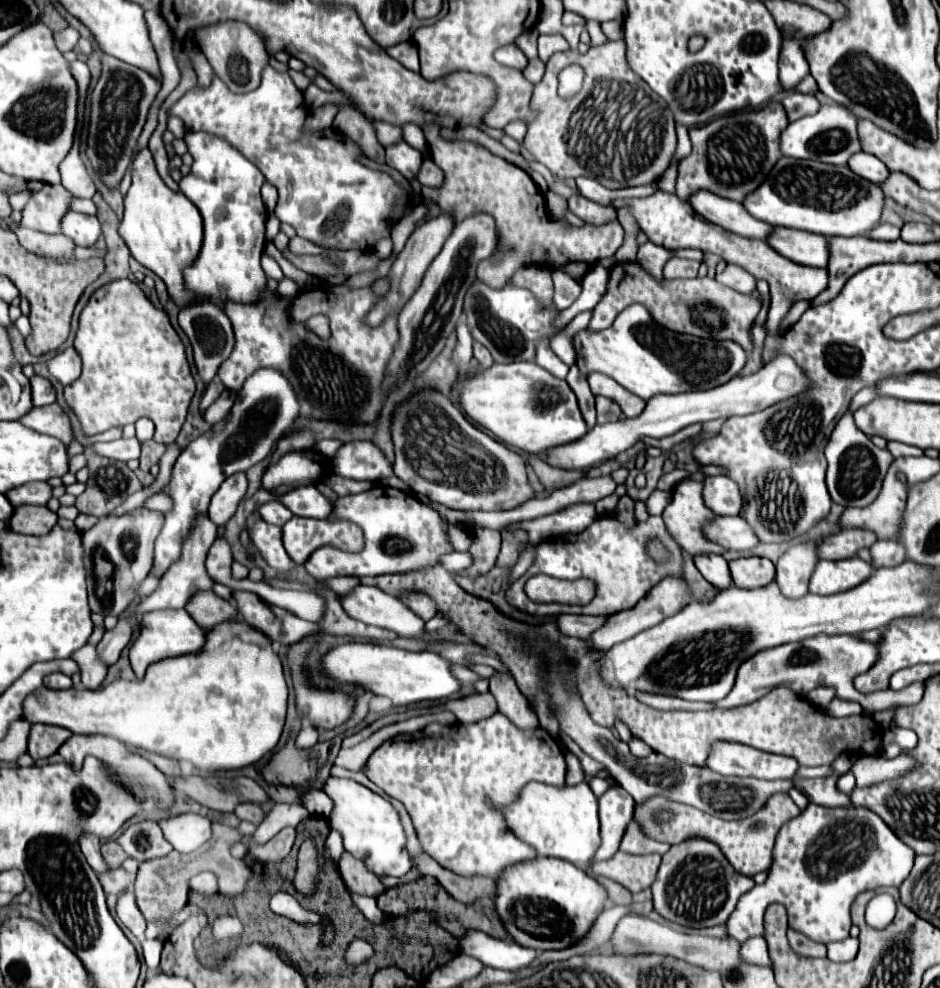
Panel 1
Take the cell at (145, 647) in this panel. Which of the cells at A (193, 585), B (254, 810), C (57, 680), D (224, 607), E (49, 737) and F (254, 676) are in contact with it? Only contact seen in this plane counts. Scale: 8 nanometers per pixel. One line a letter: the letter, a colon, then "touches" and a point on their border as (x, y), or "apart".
A: touches (156, 610)
B: apart
C: apart
D: touches (193, 619)
E: apart
F: touches (174, 656)

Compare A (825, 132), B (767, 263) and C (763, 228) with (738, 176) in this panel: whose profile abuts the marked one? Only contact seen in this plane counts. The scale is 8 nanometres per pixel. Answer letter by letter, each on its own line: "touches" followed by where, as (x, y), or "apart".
A: touches (779, 137)
B: touches (680, 198)
C: touches (715, 194)

